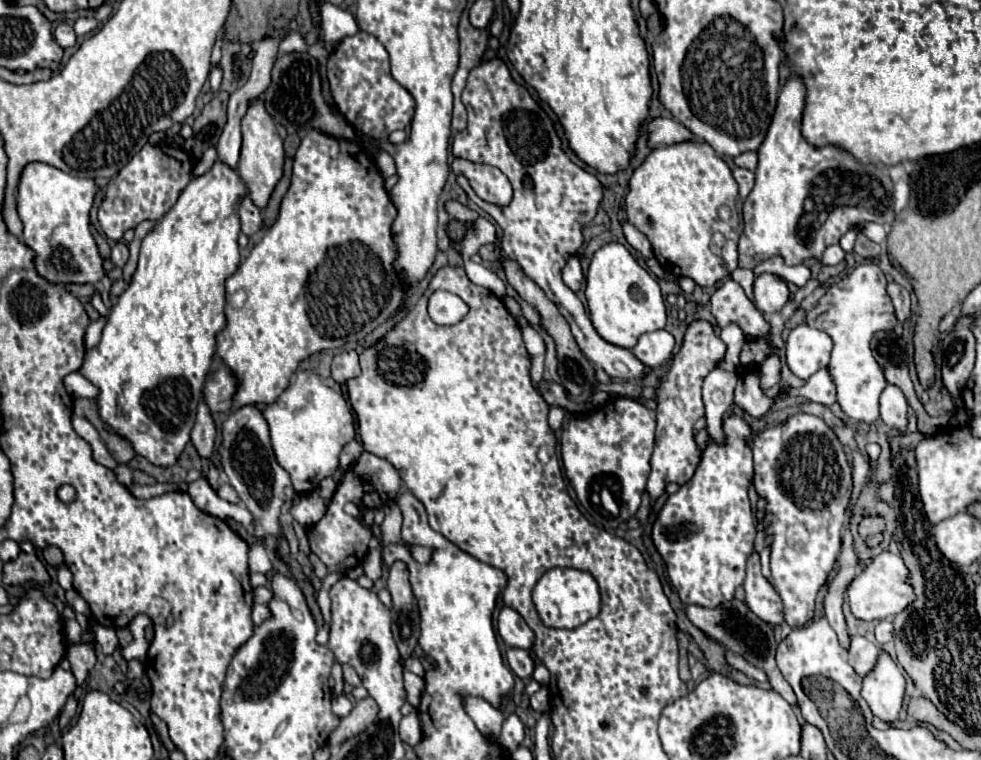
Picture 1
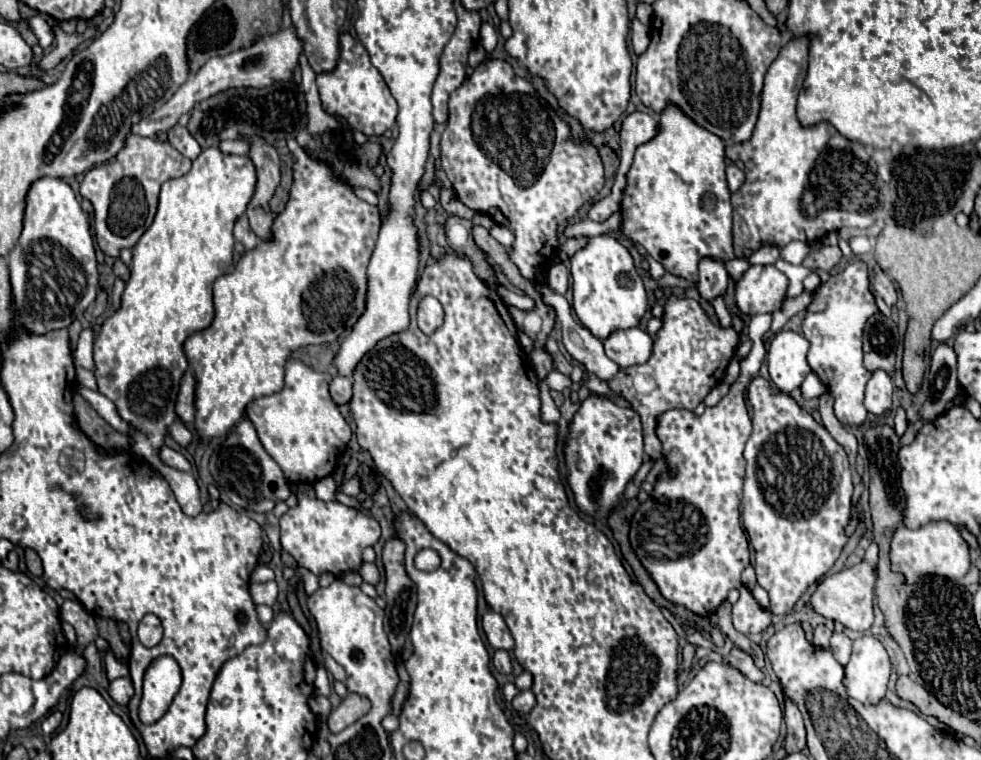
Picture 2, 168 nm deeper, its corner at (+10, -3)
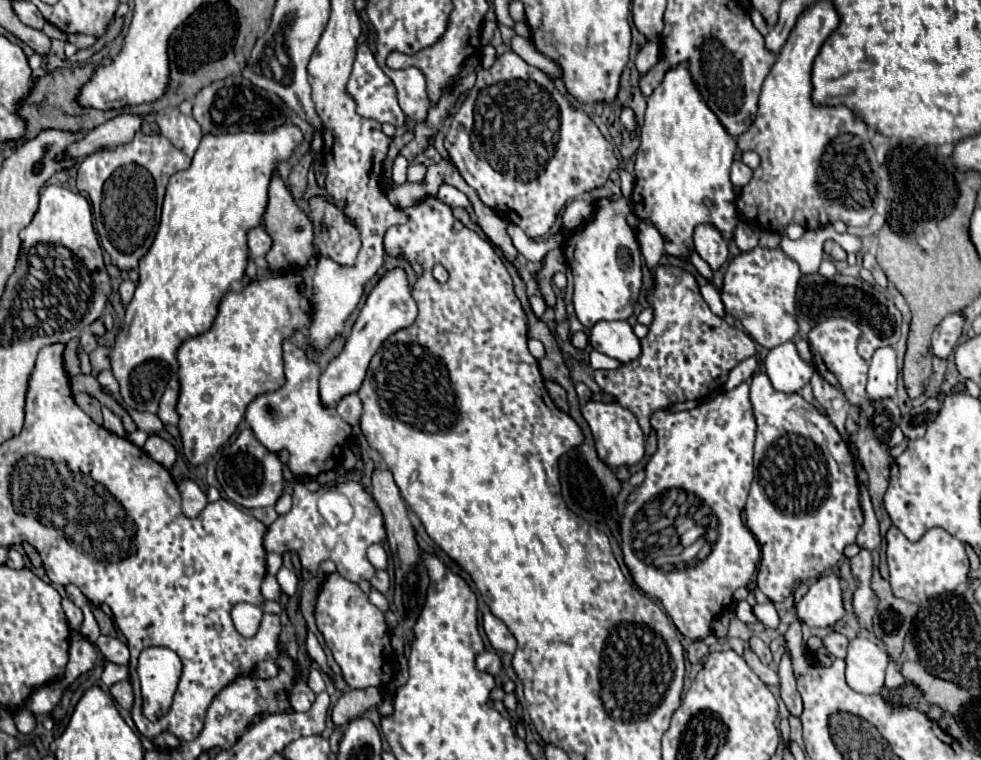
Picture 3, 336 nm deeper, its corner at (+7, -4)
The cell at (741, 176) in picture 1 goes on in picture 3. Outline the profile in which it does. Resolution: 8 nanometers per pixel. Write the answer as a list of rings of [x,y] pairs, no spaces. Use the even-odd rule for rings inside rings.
[[[736,159],[734,163],[732,163],[732,183],[734,185],[740,185],[740,187],[744,187],[750,179],[752,179],[752,169],[748,167],[748,165],[744,165],[740,159]]]

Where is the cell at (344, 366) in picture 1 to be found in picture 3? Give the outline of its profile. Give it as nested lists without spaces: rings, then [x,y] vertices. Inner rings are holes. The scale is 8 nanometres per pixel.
[[[356,393],[352,395],[346,395],[344,399],[340,399],[340,403],[336,405],[336,411],[338,415],[350,423],[352,427],[360,423],[360,415],[362,415],[362,403],[360,403],[360,397]]]

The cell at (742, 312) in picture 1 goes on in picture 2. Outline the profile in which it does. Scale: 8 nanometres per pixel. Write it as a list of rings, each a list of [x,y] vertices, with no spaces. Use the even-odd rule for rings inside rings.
[[[707,258],[701,260],[697,288],[699,288],[699,294],[703,300],[713,302],[717,296],[723,296],[727,290],[727,282],[729,282],[729,276],[721,262],[707,260]]]

